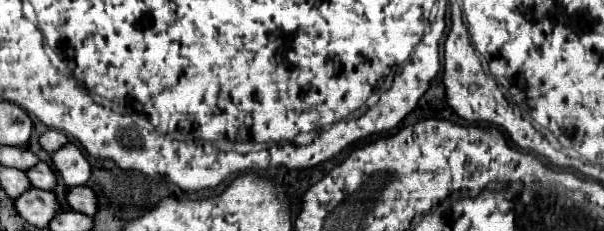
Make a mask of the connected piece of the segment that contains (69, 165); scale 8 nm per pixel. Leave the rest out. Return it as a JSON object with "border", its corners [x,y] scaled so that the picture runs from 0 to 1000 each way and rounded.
{"border":[[[118,615],[88,658],[88,719],[108,805],[137,805],[151,762],[151,719],[144,684]]]}

